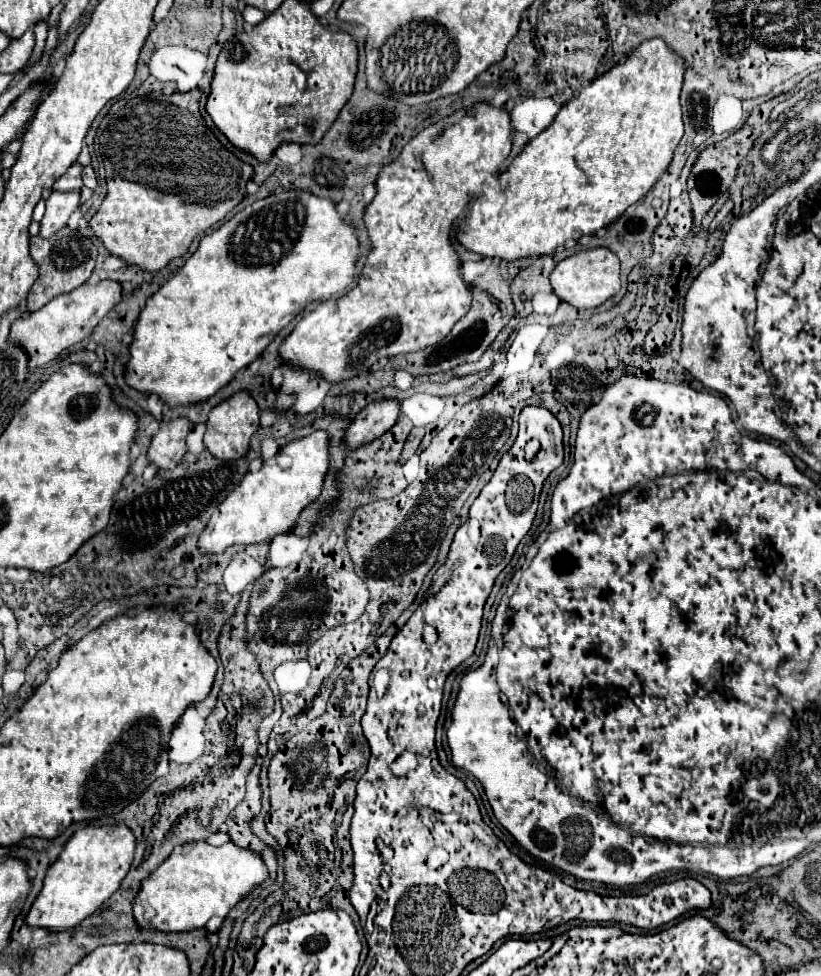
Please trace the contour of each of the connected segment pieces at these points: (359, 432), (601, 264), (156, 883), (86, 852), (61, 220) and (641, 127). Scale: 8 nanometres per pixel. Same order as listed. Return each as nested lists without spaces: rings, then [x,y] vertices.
[[[380,400],[370,402],[366,408],[362,408],[354,422],[348,426],[344,434],[344,444],[350,450],[358,450],[360,446],[370,444],[372,440],[380,438],[384,432],[388,432],[400,414],[400,402],[398,400]]]
[[[608,248],[580,250],[566,260],[562,260],[550,274],[550,284],[554,294],[576,308],[596,308],[610,300],[620,290],[620,260]]]
[[[188,842],[172,850],[172,854],[154,870],[150,876],[146,876],[140,884],[138,894],[134,896],[132,908],[134,908],[134,918],[140,928],[152,926],[156,932],[188,932],[196,928],[204,928],[204,924],[212,916],[226,918],[226,914],[234,908],[236,902],[246,898],[250,890],[254,890],[258,884],[266,880],[268,872],[266,866],[262,864],[262,858],[256,852],[250,852],[246,848],[238,848],[236,844],[228,842],[222,846],[210,846],[208,842]]]
[[[124,824],[116,826],[86,826],[62,848],[58,860],[50,864],[44,886],[36,896],[24,922],[32,928],[46,928],[48,932],[64,932],[94,914],[118,888],[134,858],[134,834]]]
[[[54,192],[46,200],[46,214],[40,220],[40,238],[50,238],[54,232],[66,226],[70,214],[78,208],[80,204],[80,192]]]
[[[654,38],[642,42],[626,62],[616,64],[590,86],[582,88],[578,96],[560,108],[552,124],[524,146],[498,176],[498,188],[492,188],[486,200],[470,204],[468,214],[456,226],[456,240],[474,254],[512,262],[528,256],[554,254],[568,240],[578,240],[584,234],[594,234],[612,224],[656,184],[672,162],[674,150],[684,134],[680,110],[684,66],[664,40]]]

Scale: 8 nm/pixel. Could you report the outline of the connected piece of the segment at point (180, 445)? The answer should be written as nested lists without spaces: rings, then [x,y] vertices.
[[[178,418],[160,426],[148,448],[150,464],[158,466],[160,470],[172,470],[186,454],[186,436],[190,428],[192,424],[186,418]]]

